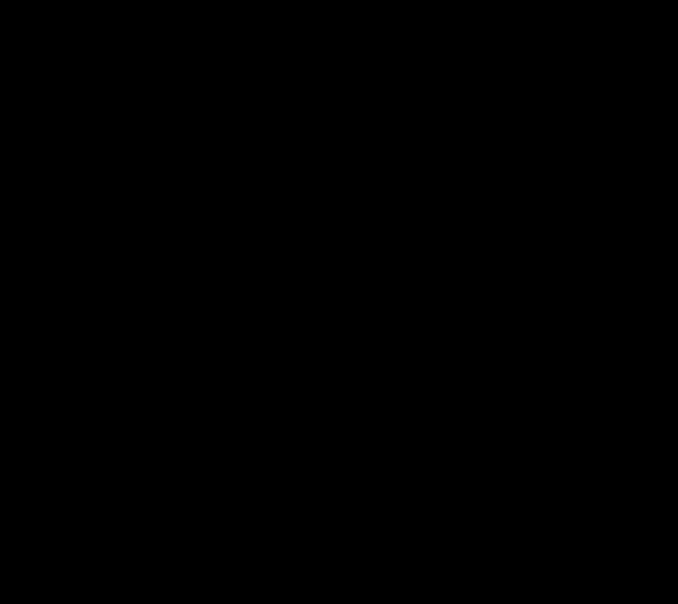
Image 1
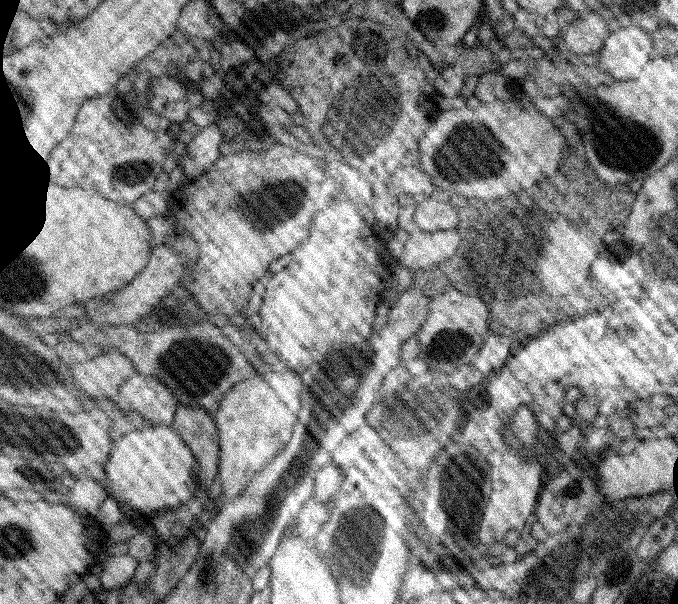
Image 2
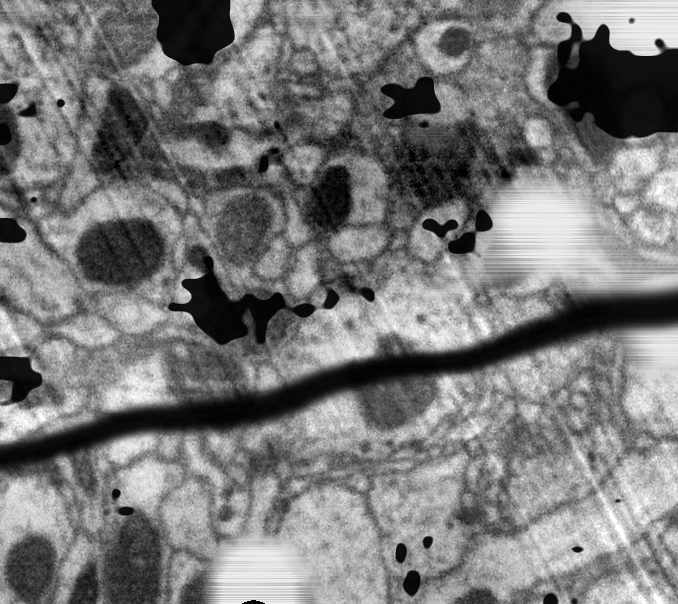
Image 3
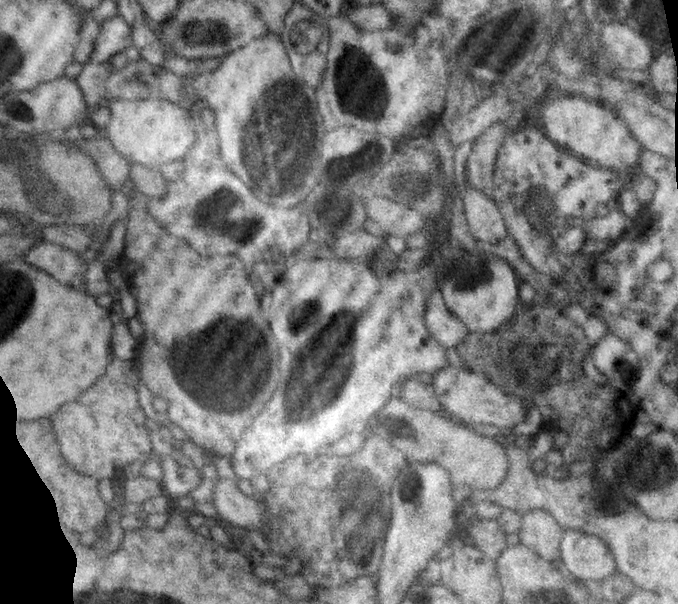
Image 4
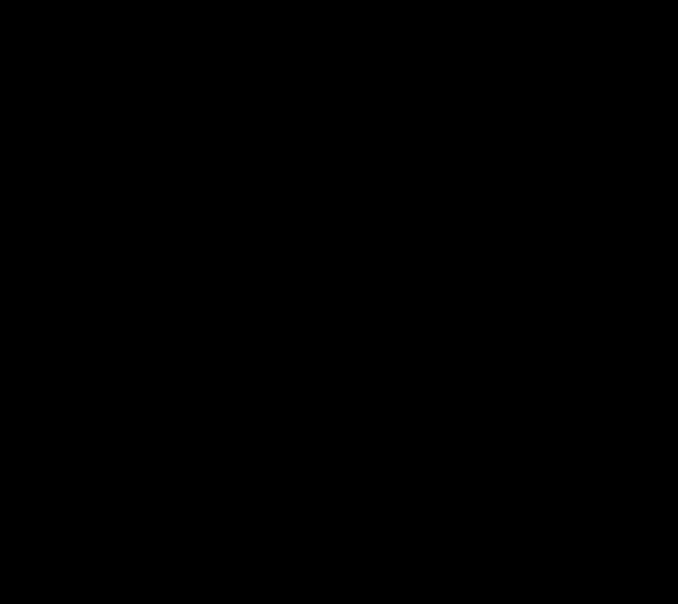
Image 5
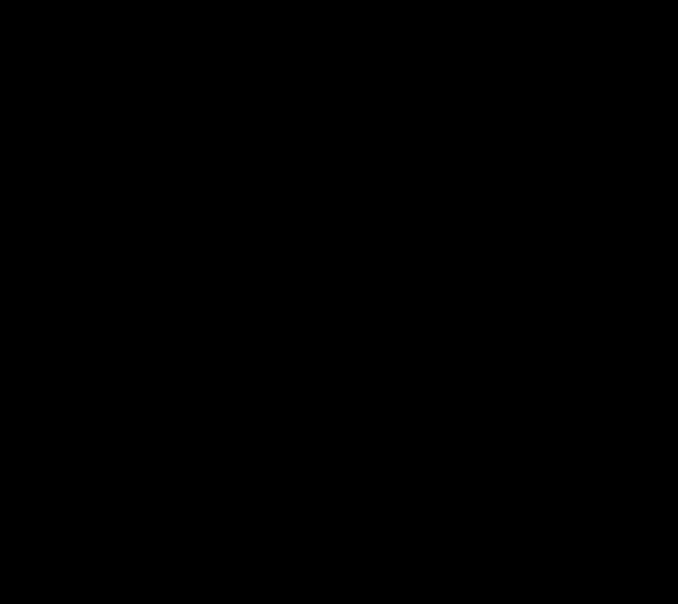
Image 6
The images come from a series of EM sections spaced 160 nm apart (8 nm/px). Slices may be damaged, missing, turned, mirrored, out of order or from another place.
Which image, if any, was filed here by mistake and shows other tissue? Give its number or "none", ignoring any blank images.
none

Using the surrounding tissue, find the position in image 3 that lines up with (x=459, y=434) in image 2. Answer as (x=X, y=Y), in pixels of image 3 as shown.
(x=243, y=172)

